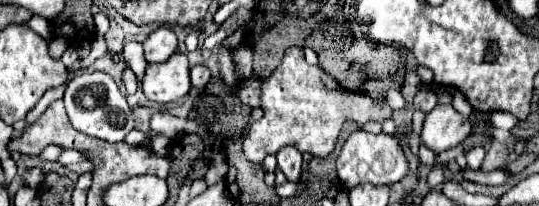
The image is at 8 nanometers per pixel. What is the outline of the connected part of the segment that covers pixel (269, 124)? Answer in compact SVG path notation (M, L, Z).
M300 47L286 49L280 65L262 81L260 101L264 117L252 123L244 137L244 155L252 163L262 163L266 155L276 155L286 145L296 147L300 153L306 151L316 157L326 157L332 153L344 121L352 119L364 125L374 119L382 123L392 115L386 101L374 101L364 93L350 93L318 65L308 65Z

